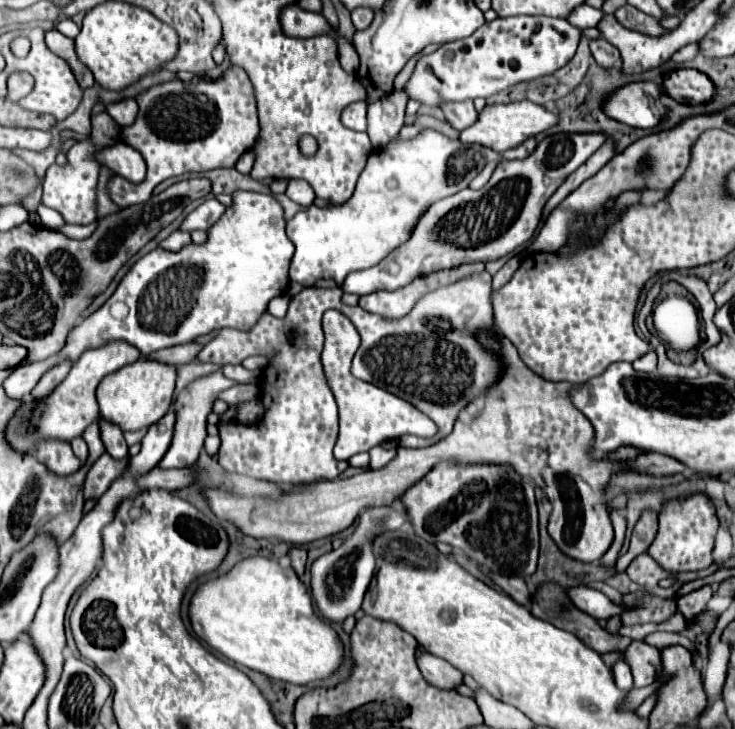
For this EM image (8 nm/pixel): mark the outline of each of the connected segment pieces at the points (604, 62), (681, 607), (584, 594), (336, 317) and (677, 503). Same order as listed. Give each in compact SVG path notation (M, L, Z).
M593 39L593 41L589 43L589 47L591 47L591 53L593 53L595 61L597 61L601 67L611 67L611 65L615 65L615 63L621 59L617 47L613 47L613 45L611 45L609 41L605 41L605 39Z
M705 585L685 597L679 597L677 599L677 611L681 611L681 615L685 617L687 621L687 629L691 629L695 625L695 619L699 613L703 613L707 609L707 603L711 599L711 587Z
M567 587L567 595L571 595L571 601L575 601L575 607L587 611L595 619L609 619L621 615L624 610L622 605L613 605L601 591L591 587Z
M333 309L327 311L323 315L323 331L325 331L325 347L321 353L321 365L339 409L339 439L335 445L337 459L349 459L355 453L369 451L371 447L383 441L395 441L405 433L423 438L432 437L437 433L435 423L417 407L351 375L349 359L353 359L359 347L359 333L343 313Z
M693 493L685 499L669 499L659 511L659 533L647 553L669 573L701 571L713 563L713 543L719 521L707 493Z

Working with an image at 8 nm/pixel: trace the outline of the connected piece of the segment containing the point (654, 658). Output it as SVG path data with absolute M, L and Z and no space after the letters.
M633 641L631 645L627 645L627 651L623 651L623 659L633 673L635 687L647 687L661 675L661 653L643 641Z

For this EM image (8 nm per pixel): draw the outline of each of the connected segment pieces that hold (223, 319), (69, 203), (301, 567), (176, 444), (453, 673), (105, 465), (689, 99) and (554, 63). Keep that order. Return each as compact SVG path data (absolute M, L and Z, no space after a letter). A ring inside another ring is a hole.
M235 191L231 197L233 203L209 227L207 243L189 243L179 251L157 247L143 255L127 271L105 305L69 331L59 355L19 367L5 379L3 387L7 395L13 399L27 397L39 383L43 371L55 367L63 355L77 361L83 351L95 349L111 339L125 339L143 355L149 355L165 347L189 343L215 329L251 329L259 321L259 315L267 311L267 303L287 291L293 243L285 235L283 207L275 197L251 191ZM115 303L127 307L125 317L111 313Z
M93 127L91 139L87 141L77 141L71 151L67 153L67 165L51 165L45 175L45 185L43 185L43 205L55 209L61 213L65 223L73 225L89 225L97 219L95 211L95 187L97 187L97 175L99 175L99 163L93 159L93 153L105 145L111 145L115 137L111 137L109 127Z
M291 547L287 555L291 559L291 567L301 577L303 571L305 571L305 563L307 563L307 549L305 547Z
M215 371L215 373L209 373L205 377L199 377L195 381L191 381L187 385L187 389L183 389L175 403L173 403L173 409L175 409L175 415L177 415L177 421L175 421L175 435L173 435L173 441L171 441L171 447L169 451L163 455L161 459L161 467L169 469L169 467L191 467L201 449L203 449L203 441L205 441L205 423L207 423L207 415L211 413L213 409L213 403L217 399L217 395L229 387L233 387L235 381L231 379L225 379L221 371Z
M423 653L419 659L417 659L417 665L423 673L423 677L439 687L439 689L445 689L445 691L451 691L451 689L457 689L461 683L463 683L463 675L461 671L457 671L455 667L451 667L449 663L445 663L443 659L431 655L431 653Z
M107 452L103 453L87 473L87 499L99 499L119 475L123 475L123 467L127 467L127 459L113 459Z
M675 69L663 75L663 93L673 97L679 103L703 103L709 101L715 93L711 79L695 69Z
M531 15L497 17L479 27L467 39L445 43L435 53L423 55L405 89L411 99L427 105L489 97L509 85L549 75L567 65L577 51L579 39L581 29L569 25L565 19Z

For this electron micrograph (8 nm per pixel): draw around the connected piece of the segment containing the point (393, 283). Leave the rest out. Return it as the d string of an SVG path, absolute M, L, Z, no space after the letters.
M547 135L539 141L537 149L525 157L507 161L503 159L489 183L481 191L463 189L451 197L445 197L437 203L433 203L427 213L419 219L411 239L391 251L381 263L375 267L369 267L367 271L357 271L347 275L341 289L355 293L355 295L367 295L379 289L395 291L399 287L405 287L413 281L413 277L457 267L463 263L475 263L475 261L495 261L525 241L531 239L535 233L543 207L547 199L555 193L555 189L581 165L585 163L605 141L605 135Z

